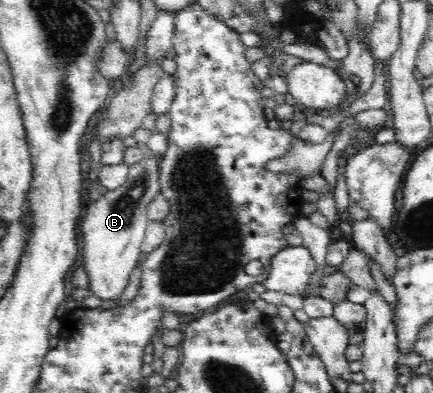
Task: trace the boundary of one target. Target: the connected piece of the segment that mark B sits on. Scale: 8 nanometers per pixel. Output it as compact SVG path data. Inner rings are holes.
M153 153L132 164L125 184L107 191L89 204L85 217L80 221L79 233L83 236L81 260L89 277L88 290L101 300L119 299L127 286L131 270L138 266L144 232L150 223L147 216L149 202L160 193L159 160L161 155Z

